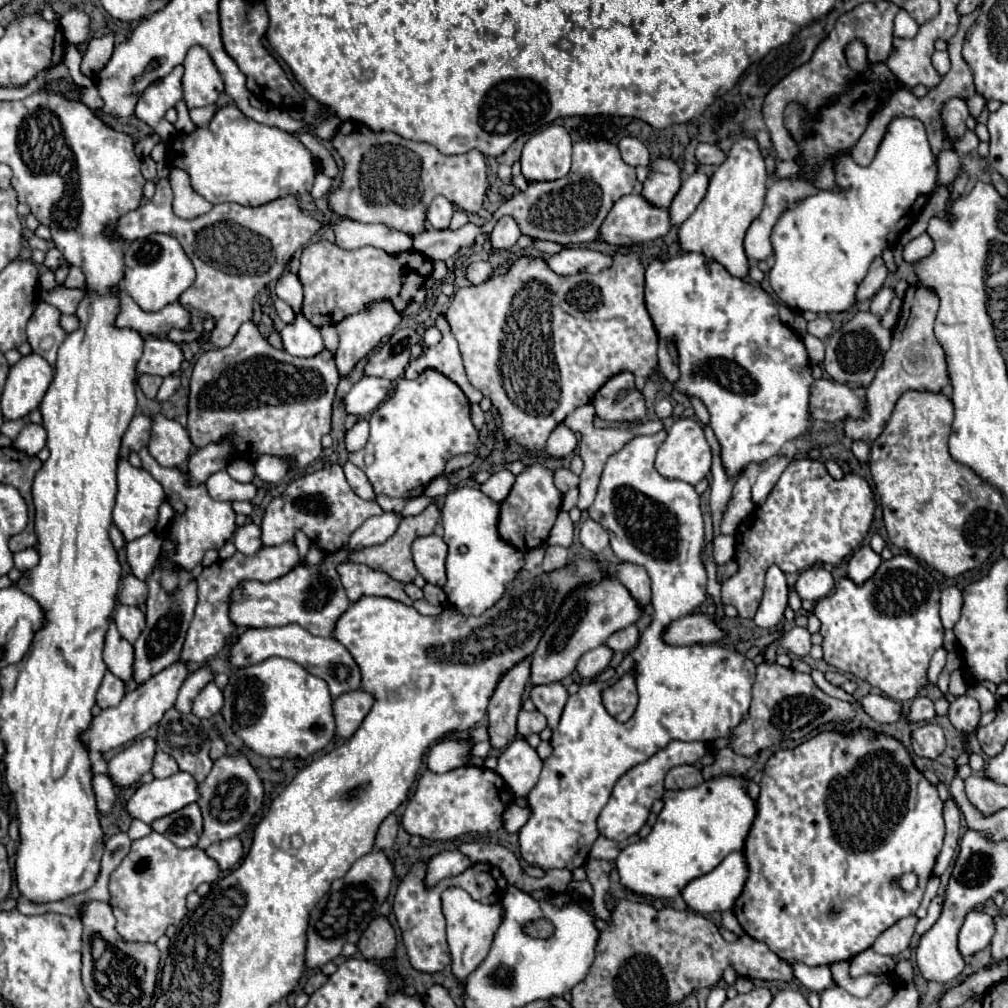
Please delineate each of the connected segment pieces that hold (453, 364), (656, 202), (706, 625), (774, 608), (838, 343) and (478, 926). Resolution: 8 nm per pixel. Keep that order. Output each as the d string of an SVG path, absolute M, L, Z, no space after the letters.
M445 317L437 319L437 327L443 333L443 341L435 347L427 347L425 353L421 357L417 357L415 361L409 363L407 367L407 379L415 379L417 375L421 375L425 369L435 369L439 373L443 373L445 377L449 377L469 399L469 403L479 403L483 399L483 395L471 387L467 375L465 375L465 367L461 361L461 353L457 349L457 341L449 331L449 323Z
M657 159L651 165L649 177L643 183L643 199L653 207L667 209L681 187L681 173L679 167L671 159Z
M703 613L687 615L671 623L665 631L665 643L671 645L693 645L693 643L713 643L725 637L725 631L717 625L717 621Z
M773 565L765 577L765 591L761 605L755 615L755 623L761 629L775 629L783 621L783 611L787 607L787 583L785 573Z
M861 311L857 313L851 321L843 323L843 327L839 331L835 331L833 335L829 335L825 339L825 371L831 375L831 379L835 379L837 383L845 383L849 387L867 387L877 369L883 365L883 357L891 347L891 331L885 329L881 325L881 319L877 315L873 315L871 311Z
M449 887L441 893L441 905L443 905L443 915L447 919L447 943L453 959L453 973L457 981L463 983L467 975L473 973L477 965L487 957L495 931L503 921L503 903L497 901L493 905L483 905L471 899L471 895L467 895L467 891L463 891L461 887Z

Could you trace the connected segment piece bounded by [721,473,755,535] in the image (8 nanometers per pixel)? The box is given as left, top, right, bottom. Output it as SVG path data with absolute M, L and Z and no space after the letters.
M747 473L739 475L733 481L733 495L727 503L727 509L723 513L723 523L721 523L721 533L723 535L733 535L739 527L739 523L755 509L755 503L751 499L751 479Z

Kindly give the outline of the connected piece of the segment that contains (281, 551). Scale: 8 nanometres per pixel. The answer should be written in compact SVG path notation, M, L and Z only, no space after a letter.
M283 543L283 545L277 545L277 547L263 547L253 557L243 555L243 553L235 553L233 557L229 557L225 561L219 559L211 567L205 567L203 573L197 577L197 597L199 599L197 599L197 607L195 607L195 617L193 617L189 631L187 631L187 639L185 639L185 645L183 645L181 659L201 665L209 657L213 657L213 655L217 655L219 651L225 649L229 637L235 631L235 623L229 619L231 593L243 581L269 583L269 581L275 581L275 579L287 575L297 565L301 565L301 559L299 559L295 543Z

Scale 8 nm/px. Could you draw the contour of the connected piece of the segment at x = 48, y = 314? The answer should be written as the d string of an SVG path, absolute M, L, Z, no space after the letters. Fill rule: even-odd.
M41 301L33 313L33 317L29 319L29 325L27 325L27 337L29 337L29 343L33 347L33 353L39 353L41 357L45 357L49 361L49 365L55 365L55 357L57 357L57 347L63 343L63 339L67 337L67 333L59 327L59 309L57 307L51 307L49 303ZM43 337L53 337L55 343L49 351L43 351L39 347L39 341Z

